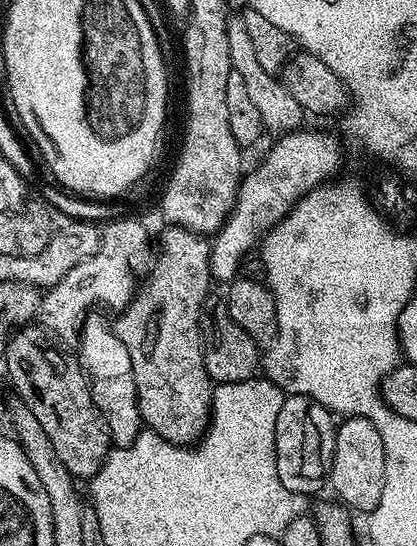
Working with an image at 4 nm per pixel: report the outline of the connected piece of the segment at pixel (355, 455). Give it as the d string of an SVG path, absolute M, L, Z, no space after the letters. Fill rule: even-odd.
M358 415L342 418L335 437L333 467L329 471L329 483L334 493L338 495L336 498L350 512L374 511L383 497L384 480L385 454L383 453L383 439L379 437L379 429L375 429L371 421Z

